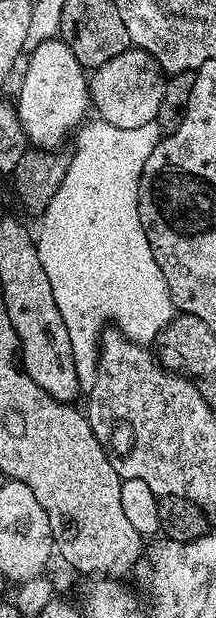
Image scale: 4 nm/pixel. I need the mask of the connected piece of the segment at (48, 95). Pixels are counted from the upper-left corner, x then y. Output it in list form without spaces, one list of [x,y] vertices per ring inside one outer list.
[[[52,36],[32,52],[27,71],[23,74],[23,83],[19,86],[17,109],[26,141],[35,148],[54,147],[51,145],[69,130],[74,131],[88,117],[89,78],[62,38]]]

